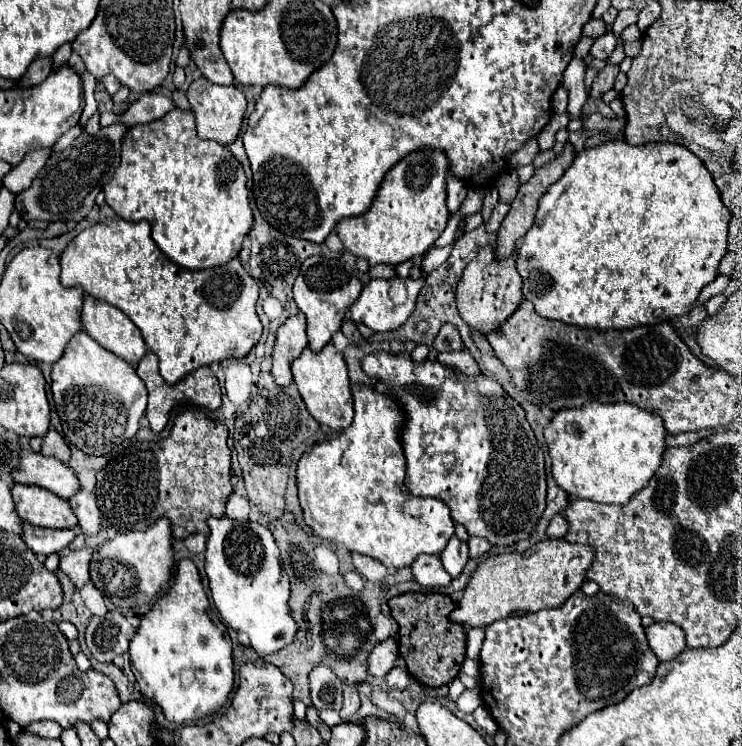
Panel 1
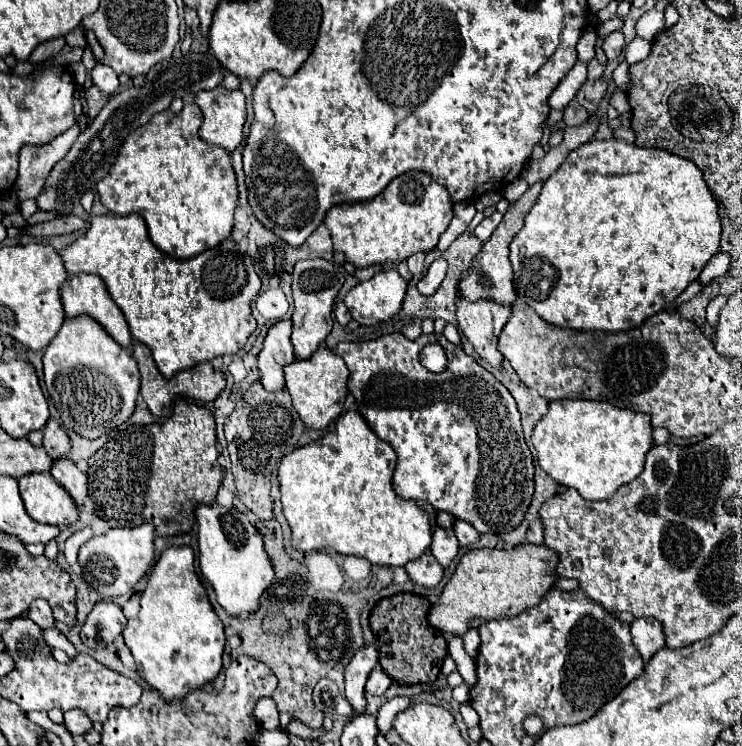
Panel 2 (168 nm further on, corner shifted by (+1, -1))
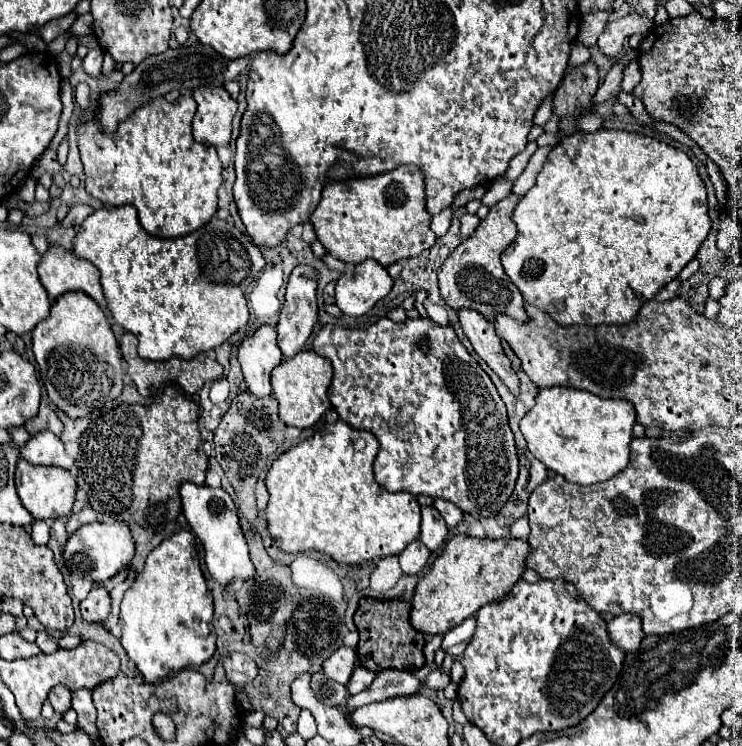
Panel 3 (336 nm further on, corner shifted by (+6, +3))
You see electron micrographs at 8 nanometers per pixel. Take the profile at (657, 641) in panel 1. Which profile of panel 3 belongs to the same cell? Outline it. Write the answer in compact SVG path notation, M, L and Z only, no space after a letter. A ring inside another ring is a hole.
M634 614L614 616L608 622L608 634L610 634L610 640L624 652L634 652L634 648L638 648L638 644L642 642L642 636L644 636L642 624L640 624L638 616L634 616Z

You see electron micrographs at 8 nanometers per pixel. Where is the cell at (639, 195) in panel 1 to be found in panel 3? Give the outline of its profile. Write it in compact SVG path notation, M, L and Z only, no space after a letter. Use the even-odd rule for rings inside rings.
M596 130L596 132L574 132L568 138L562 138L556 148L552 148L546 156L542 170L536 176L536 184L526 192L526 196L518 202L516 210L512 212L512 220L518 226L516 240L502 252L502 266L514 286L522 292L524 300L542 312L550 314L562 326L574 324L624 324L634 320L638 308L654 298L670 280L674 280L680 270L696 256L700 244L706 240L710 232L710 218L708 218L708 204L706 204L706 188L698 176L696 166L686 156L686 152L660 142L650 136L642 136L636 132L626 130Z

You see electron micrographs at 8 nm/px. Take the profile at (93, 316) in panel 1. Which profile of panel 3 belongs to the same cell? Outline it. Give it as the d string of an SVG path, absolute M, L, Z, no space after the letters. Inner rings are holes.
M50 244L38 264L38 276L52 298L70 290L82 290L94 298L104 312L108 312L98 268L92 262L78 258L72 250L66 250L60 244Z

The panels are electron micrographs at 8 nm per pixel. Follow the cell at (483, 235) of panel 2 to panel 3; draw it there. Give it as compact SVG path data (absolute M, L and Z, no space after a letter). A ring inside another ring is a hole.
M464 214L460 218L460 236L462 236L462 240L470 238L474 234L474 230L476 230L478 224L480 224L480 218L476 214Z

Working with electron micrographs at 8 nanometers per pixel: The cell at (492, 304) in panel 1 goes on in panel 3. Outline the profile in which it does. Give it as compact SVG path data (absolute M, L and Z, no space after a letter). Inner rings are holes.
M462 310L458 314L458 318L460 318L462 330L468 336L468 340L472 342L472 348L476 350L476 354L498 374L498 378L506 384L506 388L514 396L518 396L520 378L516 374L516 370L512 368L508 356L504 354L500 336L496 334L494 326L490 322L486 322L482 316L478 316L478 312L470 312L470 310Z

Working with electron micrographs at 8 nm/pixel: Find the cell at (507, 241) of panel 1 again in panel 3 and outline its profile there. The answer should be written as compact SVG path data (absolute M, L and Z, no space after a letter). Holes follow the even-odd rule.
M510 194L508 198L504 198L496 206L492 206L488 216L478 224L476 232L468 240L464 240L452 252L452 256L448 256L446 262L442 264L442 268L438 272L438 286L440 286L442 298L446 300L446 304L452 310L456 310L456 312L462 308L476 310L482 316L486 316L488 322L494 322L498 314L506 314L518 322L528 320L526 310L524 310L524 298L518 292L518 288L514 288L514 284L510 284L510 278L504 274L504 268L500 262L500 254L518 236L516 224L510 220L518 200L520 200L518 196Z

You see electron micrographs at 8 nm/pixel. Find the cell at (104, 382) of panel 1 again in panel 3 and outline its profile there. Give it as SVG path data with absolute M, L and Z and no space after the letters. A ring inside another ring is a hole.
M84 292L58 296L50 306L50 316L32 330L32 348L40 366L40 378L50 400L70 418L82 418L104 400L116 400L124 388L122 358L118 340L102 308Z

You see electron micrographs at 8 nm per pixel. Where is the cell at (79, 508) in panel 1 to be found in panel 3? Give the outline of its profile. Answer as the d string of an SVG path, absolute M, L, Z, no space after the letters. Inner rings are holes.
M36 432L34 436L30 436L20 454L30 464L42 464L42 466L54 464L66 470L70 470L74 464L72 456L64 450L62 440L52 432Z

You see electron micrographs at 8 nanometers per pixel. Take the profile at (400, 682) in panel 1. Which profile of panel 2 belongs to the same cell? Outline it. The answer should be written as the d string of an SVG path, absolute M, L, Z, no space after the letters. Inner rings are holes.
M375 668L375 672L371 672L367 686L365 686L365 694L373 694L373 696L383 696L385 690L393 684L393 678L387 676L387 672L383 672L383 668Z

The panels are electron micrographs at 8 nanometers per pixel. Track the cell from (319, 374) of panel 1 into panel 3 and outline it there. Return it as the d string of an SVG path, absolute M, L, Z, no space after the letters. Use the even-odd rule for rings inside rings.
M302 350L294 358L282 360L280 366L276 366L272 370L270 382L272 382L272 390L274 390L274 396L280 406L278 416L286 426L310 428L330 408L328 386L332 382L332 364L330 364L330 360L318 356L312 350Z

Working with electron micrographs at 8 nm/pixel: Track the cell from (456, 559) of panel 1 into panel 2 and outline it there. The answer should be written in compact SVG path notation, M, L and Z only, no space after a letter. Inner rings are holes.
M437 528L433 532L433 542L431 542L431 554L437 558L437 562L447 568L453 558L459 554L459 540L455 536L453 530L445 530L445 528Z

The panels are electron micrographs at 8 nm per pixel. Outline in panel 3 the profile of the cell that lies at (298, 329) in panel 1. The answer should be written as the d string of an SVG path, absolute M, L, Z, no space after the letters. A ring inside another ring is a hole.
M260 326L238 348L244 382L254 398L272 396L270 372L282 362L282 352L276 344L276 328Z

